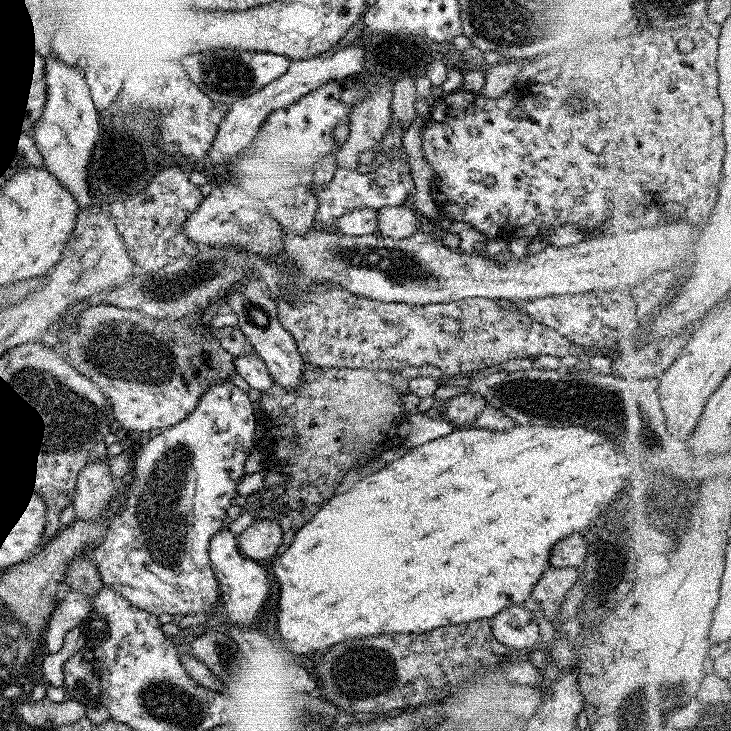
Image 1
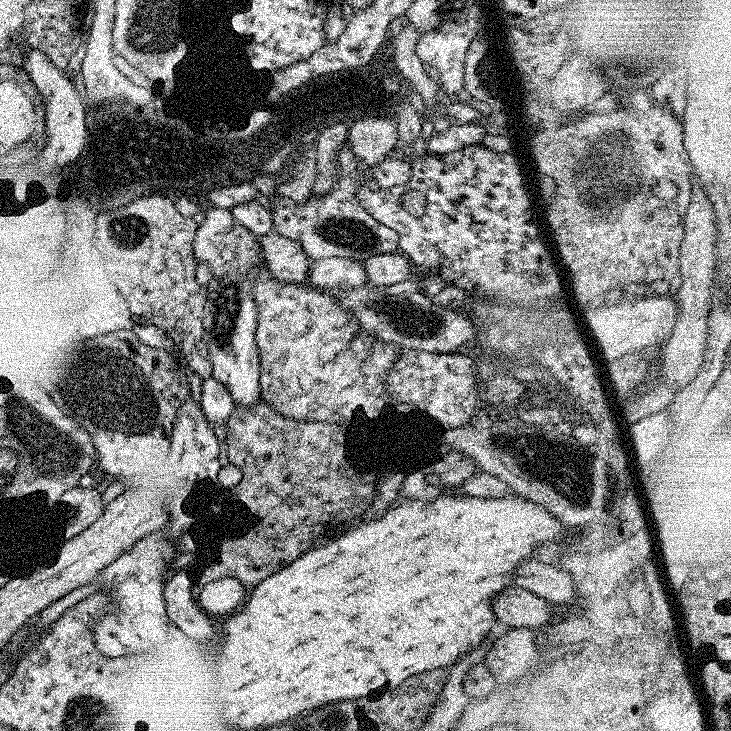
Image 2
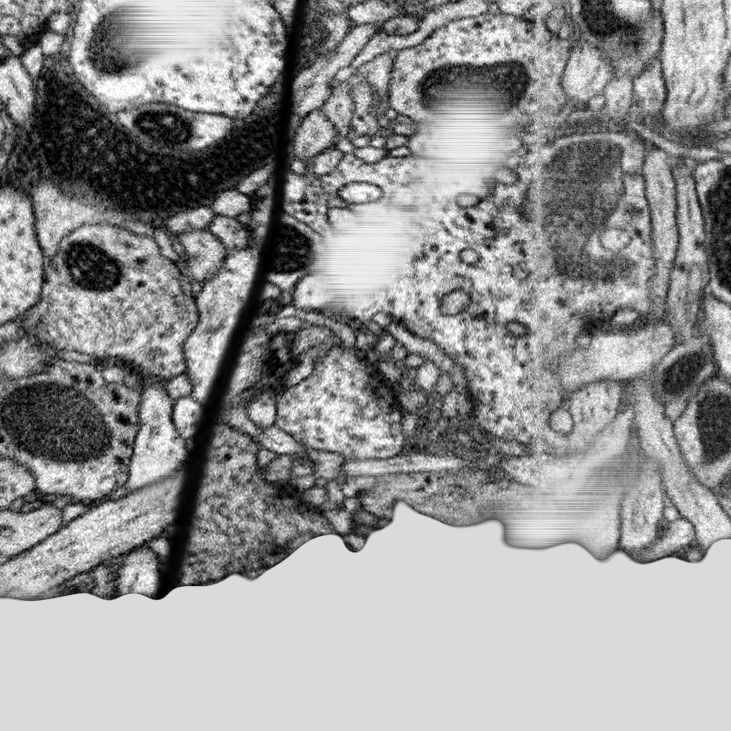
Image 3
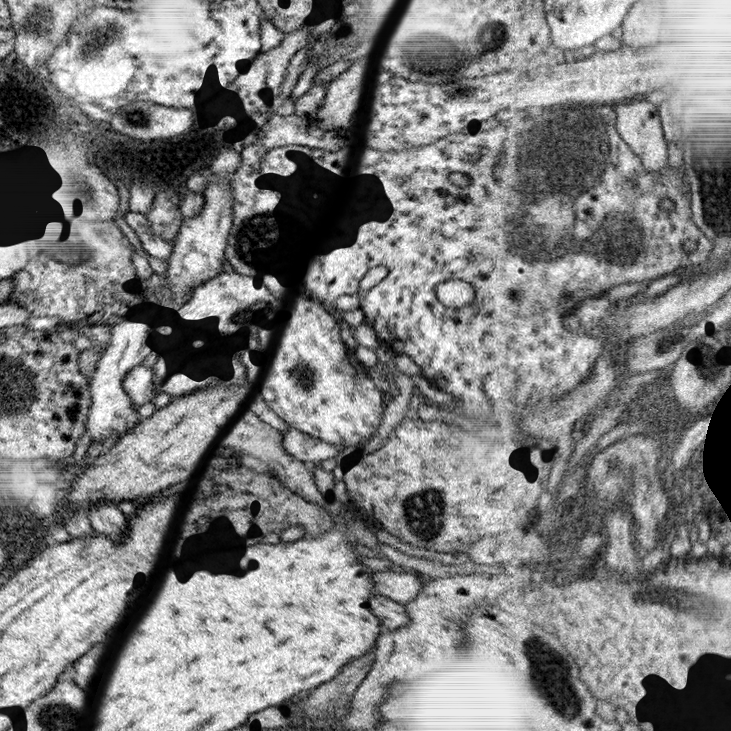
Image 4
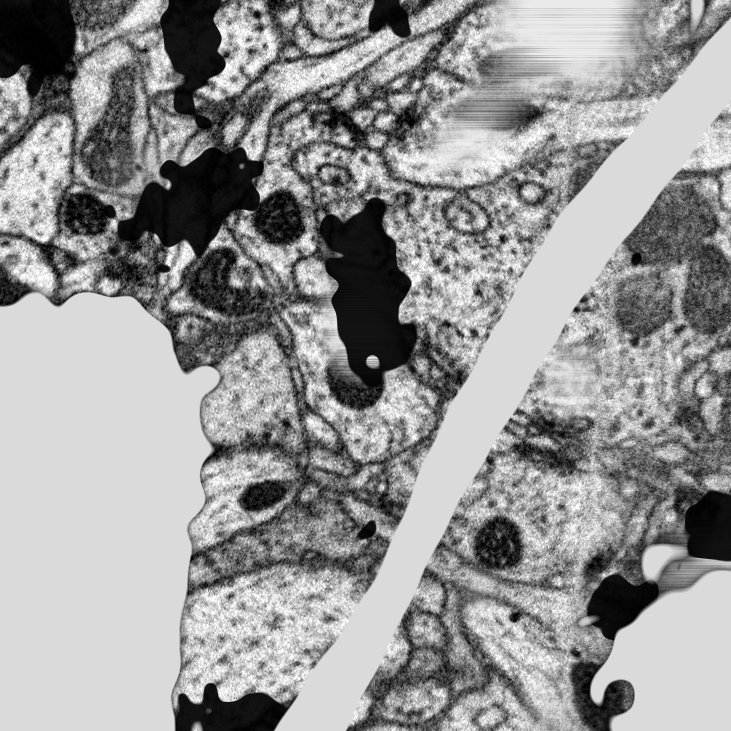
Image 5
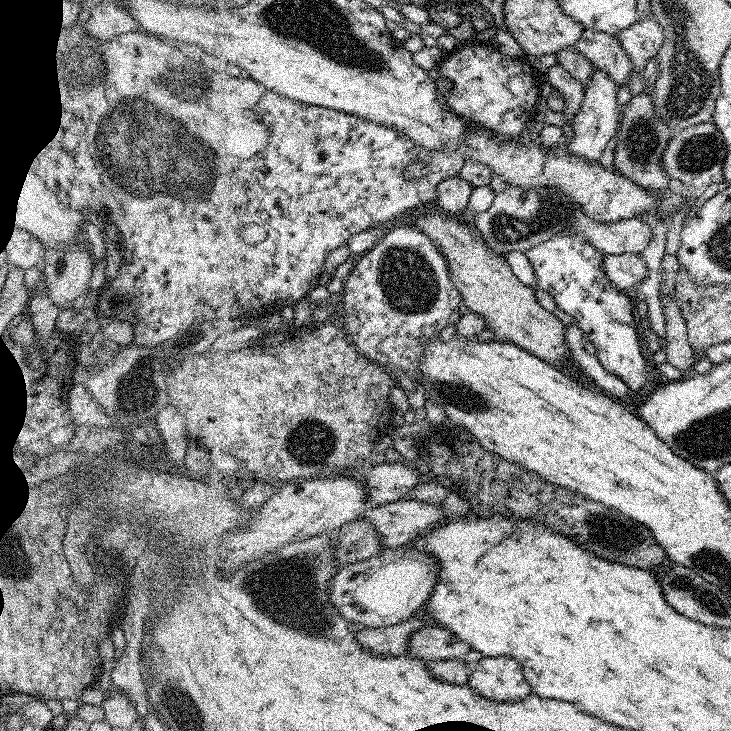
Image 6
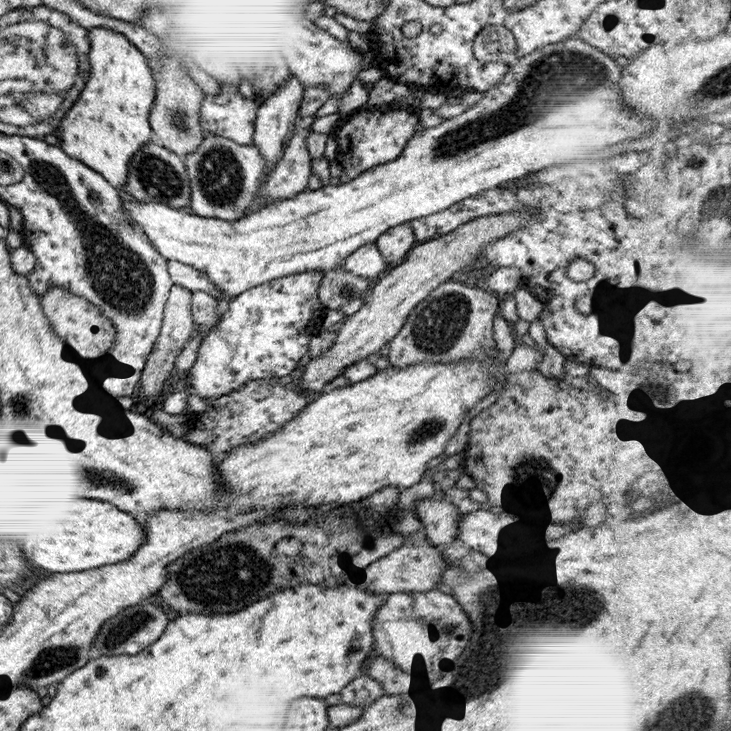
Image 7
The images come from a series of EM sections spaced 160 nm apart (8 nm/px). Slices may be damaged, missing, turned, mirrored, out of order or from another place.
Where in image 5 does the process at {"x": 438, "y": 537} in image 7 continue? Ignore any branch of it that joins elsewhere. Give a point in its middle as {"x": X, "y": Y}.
{"x": 428, "y": 596}

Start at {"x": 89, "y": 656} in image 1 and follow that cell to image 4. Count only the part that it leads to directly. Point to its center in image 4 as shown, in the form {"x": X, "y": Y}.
{"x": 57, "y": 724}

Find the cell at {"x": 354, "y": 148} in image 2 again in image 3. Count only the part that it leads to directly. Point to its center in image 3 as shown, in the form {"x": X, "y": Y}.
{"x": 316, "y": 133}

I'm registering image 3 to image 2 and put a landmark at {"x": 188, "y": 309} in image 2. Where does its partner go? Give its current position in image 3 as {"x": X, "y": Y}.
{"x": 160, "y": 351}

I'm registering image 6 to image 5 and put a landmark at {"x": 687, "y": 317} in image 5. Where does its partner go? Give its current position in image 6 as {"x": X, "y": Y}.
{"x": 155, "y": 187}

